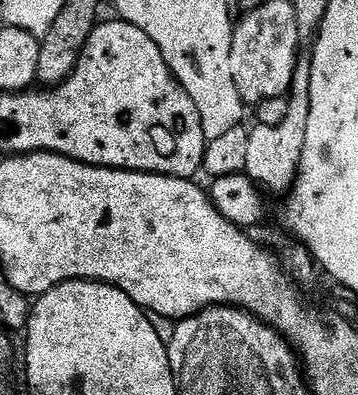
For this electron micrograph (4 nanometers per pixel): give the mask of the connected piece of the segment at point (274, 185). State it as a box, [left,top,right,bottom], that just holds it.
[244,59,312,193]

